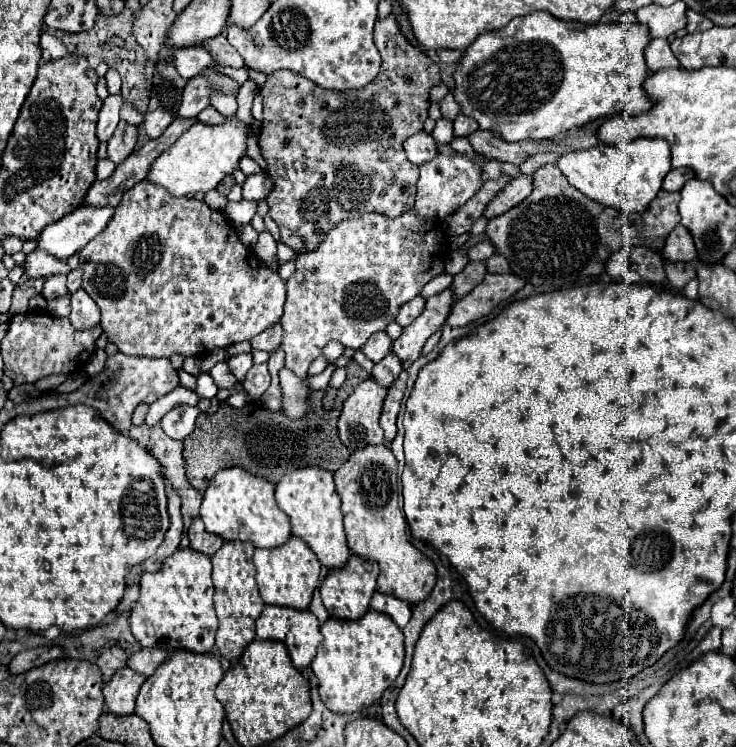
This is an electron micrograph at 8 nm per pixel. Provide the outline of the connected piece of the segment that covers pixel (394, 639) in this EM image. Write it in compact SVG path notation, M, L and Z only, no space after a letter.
M369 610L359 620L329 618L321 626L321 632L325 640L311 662L311 670L319 680L323 704L335 714L351 714L379 702L403 668L405 648L401 628L385 614Z

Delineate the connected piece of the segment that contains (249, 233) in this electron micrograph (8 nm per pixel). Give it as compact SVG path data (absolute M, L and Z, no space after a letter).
M247 224L247 226L243 226L243 228L239 230L239 238L241 238L243 244L247 244L249 248L253 248L255 242L257 242L257 232L253 230L251 224Z

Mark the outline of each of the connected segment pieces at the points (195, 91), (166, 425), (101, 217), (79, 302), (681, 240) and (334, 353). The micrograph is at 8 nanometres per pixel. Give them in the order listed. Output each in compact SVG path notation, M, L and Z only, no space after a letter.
M213 66L201 74L199 78L191 78L183 90L183 100L177 112L177 118L195 118L203 108L209 106L209 96L211 90L219 94L231 94L235 96L239 90L239 84L223 74L219 74Z
M179 404L173 406L163 418L161 418L161 428L165 430L165 434L173 440L183 440L187 438L193 428L195 428L195 418L199 416L199 408L197 406L189 406L189 404Z
M79 206L59 222L47 226L39 236L37 248L67 260L107 226L113 210L113 206Z
M79 290L79 292L71 294L69 320L77 330L89 330L93 326L99 326L99 322L101 322L99 308L85 290Z
M679 224L665 240L661 256L669 262L691 262L697 258L697 250L691 234Z
M329 342L329 344L325 346L325 350L323 350L323 354L327 356L329 362L335 362L343 352L345 352L345 346L343 346L341 342Z

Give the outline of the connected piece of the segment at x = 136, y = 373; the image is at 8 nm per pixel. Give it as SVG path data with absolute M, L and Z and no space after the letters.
M117 352L115 356L107 356L105 370L91 376L79 390L67 392L67 394L51 392L51 394L47 394L35 402L29 402L29 404L17 404L17 402L7 400L1 414L5 414L5 422L9 422L15 416L19 416L21 412L23 414L35 414L37 408L39 408L39 412L45 412L45 410L55 410L55 408L73 406L73 404L87 404L87 406L97 408L101 418L107 420L115 430L125 432L131 426L131 412L139 404L153 404L163 394L169 394L171 390L175 390L175 386L179 386L179 376L167 358L153 360L153 358L125 356L125 354Z

